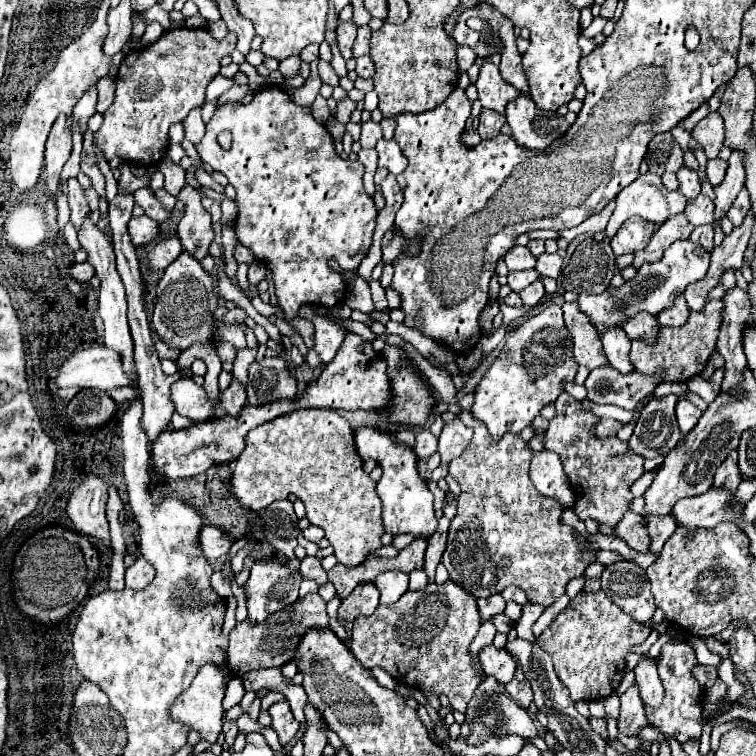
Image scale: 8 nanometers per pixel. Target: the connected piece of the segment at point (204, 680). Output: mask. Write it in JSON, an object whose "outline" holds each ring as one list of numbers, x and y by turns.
{"outline":[[205,664,199,674,195,676,195,680,191,682,191,686,175,700,175,704,171,706,171,716,179,722,183,722,185,726,189,726,191,730,199,730,203,740,207,740,209,744,217,742,217,736,221,734,221,724,223,724,223,696,225,696,225,684,229,682,229,674,221,674,219,668]]}

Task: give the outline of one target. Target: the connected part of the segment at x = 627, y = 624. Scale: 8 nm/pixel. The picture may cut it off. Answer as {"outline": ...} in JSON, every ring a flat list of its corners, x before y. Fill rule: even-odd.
{"outline":[[603,590,579,592,569,606,541,632,537,644,553,658,559,680,569,688,575,702,601,700,617,690,625,674,625,656,633,644,643,644,651,634,649,624,635,622]]}

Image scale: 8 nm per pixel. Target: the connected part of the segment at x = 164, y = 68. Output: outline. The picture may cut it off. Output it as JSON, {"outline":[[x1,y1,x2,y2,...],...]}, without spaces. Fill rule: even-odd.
{"outline":[[179,28,165,32,155,44,143,50,129,52,119,66,115,102,103,114,103,126,95,134,95,142,103,150,105,158,111,160,113,156,119,156,143,168,157,166,165,156,169,144,167,140,169,126,175,122,183,122,193,108,205,102,205,88,219,74,219,60,231,54,235,50,235,44,237,36,233,32,229,32,223,40,215,40,209,32,205,32,205,28]]}

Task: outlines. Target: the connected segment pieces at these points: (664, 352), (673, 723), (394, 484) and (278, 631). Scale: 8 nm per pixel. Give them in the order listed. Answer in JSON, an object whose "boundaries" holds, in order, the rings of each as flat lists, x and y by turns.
{"boundaries":[[[709,300,703,312,691,310,685,326,661,328,657,344,645,344,645,342,633,340,631,362,635,364,635,370,641,374,663,374,663,378,671,382,687,382,691,376,701,374,717,342,717,334,721,326,721,310,723,310,721,300]],[[685,640,681,642,667,642,661,648,659,654,659,678,663,682,665,694,663,702,657,710,645,710,647,722,651,726,657,726,667,738,675,738,677,742,687,742,691,738,701,738,701,702,703,702,703,690,699,682,693,678,693,666,697,666,695,650]],[[373,426,355,428,355,444,357,452,363,460,377,460,383,466,383,476,377,482,377,494,383,500,383,524,389,534,415,534,419,538,429,538,437,530,437,518,433,510,433,494,417,472,417,456,405,444,395,442,395,438,387,432,381,432]],[[307,594,299,602,287,606,285,610,267,616,263,624,251,624,249,618,245,622,239,622,231,632,229,632,229,668,235,676,243,676,251,670,261,670,261,668,281,668,283,664,291,662,301,638,305,636,305,630,311,628,327,628,329,618,327,618,327,608,325,600,319,594]]]}

